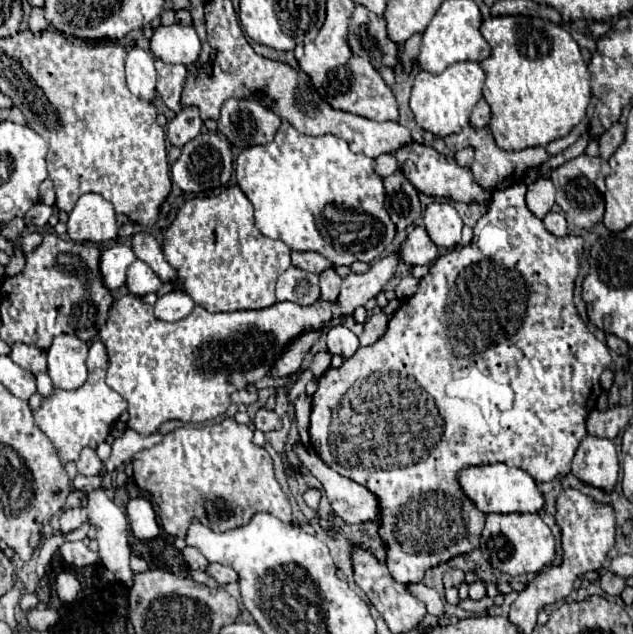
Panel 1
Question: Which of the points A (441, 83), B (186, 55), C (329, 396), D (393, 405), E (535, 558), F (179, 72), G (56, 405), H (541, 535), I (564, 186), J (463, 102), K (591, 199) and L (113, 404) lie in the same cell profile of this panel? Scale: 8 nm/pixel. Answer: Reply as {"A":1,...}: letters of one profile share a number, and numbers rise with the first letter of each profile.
{"A":1,"B":2,"C":3,"D":3,"E":4,"F":5,"G":6,"H":4,"I":7,"J":1,"K":7,"L":6}

